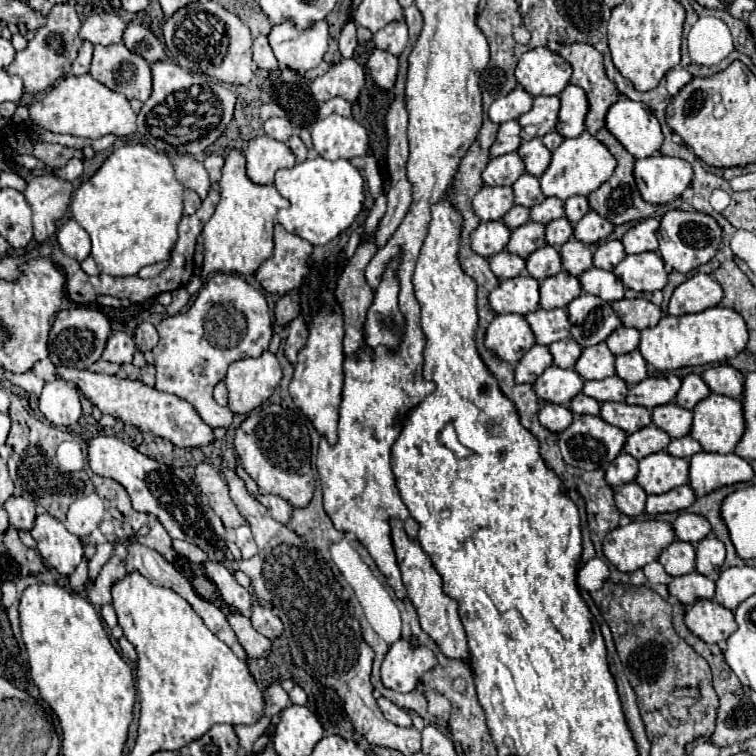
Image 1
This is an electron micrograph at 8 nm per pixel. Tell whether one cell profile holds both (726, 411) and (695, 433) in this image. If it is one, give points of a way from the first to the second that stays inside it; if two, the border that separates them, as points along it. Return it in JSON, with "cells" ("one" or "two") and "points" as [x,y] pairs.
{"cells":"one","points":[[719,409]]}

